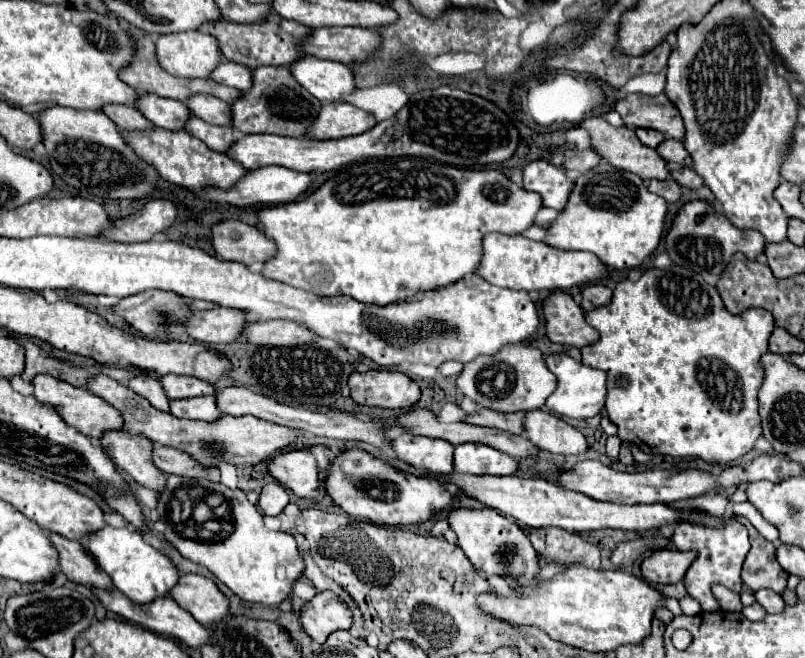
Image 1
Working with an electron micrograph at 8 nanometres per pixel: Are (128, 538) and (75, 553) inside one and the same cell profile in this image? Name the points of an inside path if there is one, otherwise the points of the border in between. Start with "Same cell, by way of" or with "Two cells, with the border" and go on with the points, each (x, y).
Two cells, with the border (84, 542), (83, 546), (95, 557), (96, 563), (111, 577), (112, 583), (115, 585), (115, 590)

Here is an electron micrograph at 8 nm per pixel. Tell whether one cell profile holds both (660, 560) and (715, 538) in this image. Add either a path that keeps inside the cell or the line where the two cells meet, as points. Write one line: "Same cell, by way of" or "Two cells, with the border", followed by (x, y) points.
Two cells, with the border (675, 547), (676, 549), (678, 549), (678, 551), (681, 552), (696, 552), (696, 558), (688, 567), (688, 570), (684, 575), (683, 581)

